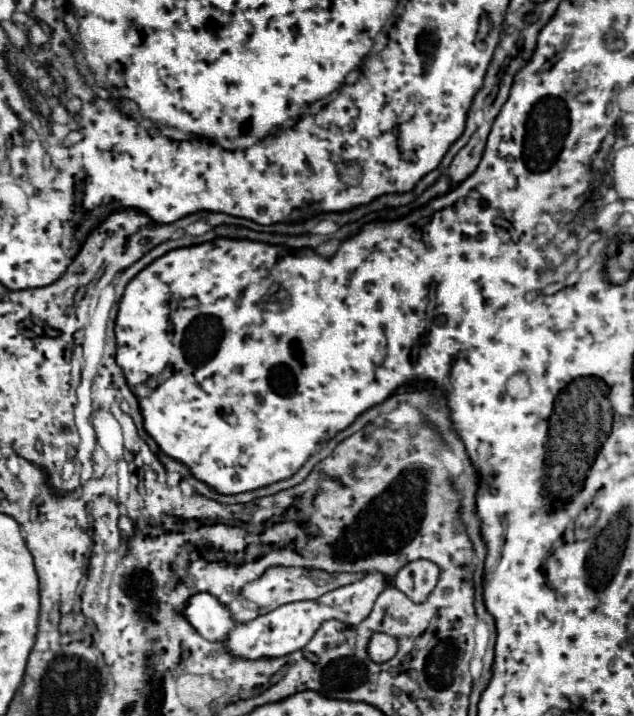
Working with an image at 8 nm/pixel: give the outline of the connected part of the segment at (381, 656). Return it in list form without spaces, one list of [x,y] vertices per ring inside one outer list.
[[[374,632],[370,636],[370,642],[368,642],[368,654],[374,662],[382,664],[386,660],[390,660],[398,650],[398,640],[394,636],[388,636],[388,634],[382,634],[382,632]]]

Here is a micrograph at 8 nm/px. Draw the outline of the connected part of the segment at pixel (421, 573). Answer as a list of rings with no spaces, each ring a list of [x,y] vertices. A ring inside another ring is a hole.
[[[414,560],[406,564],[394,578],[394,586],[414,602],[424,602],[438,582],[440,568],[430,560]]]

